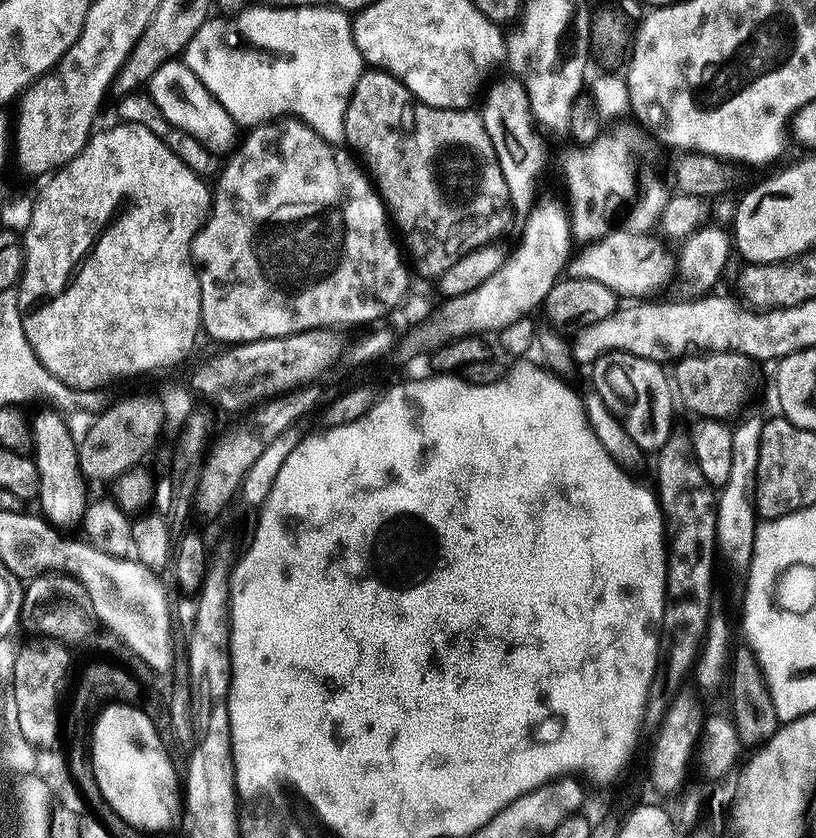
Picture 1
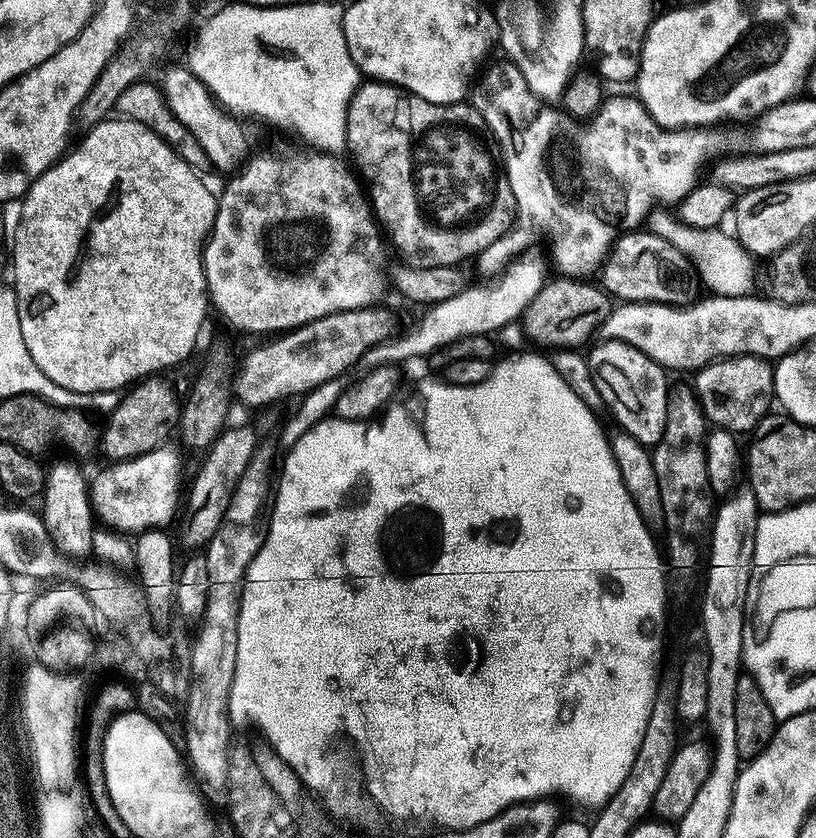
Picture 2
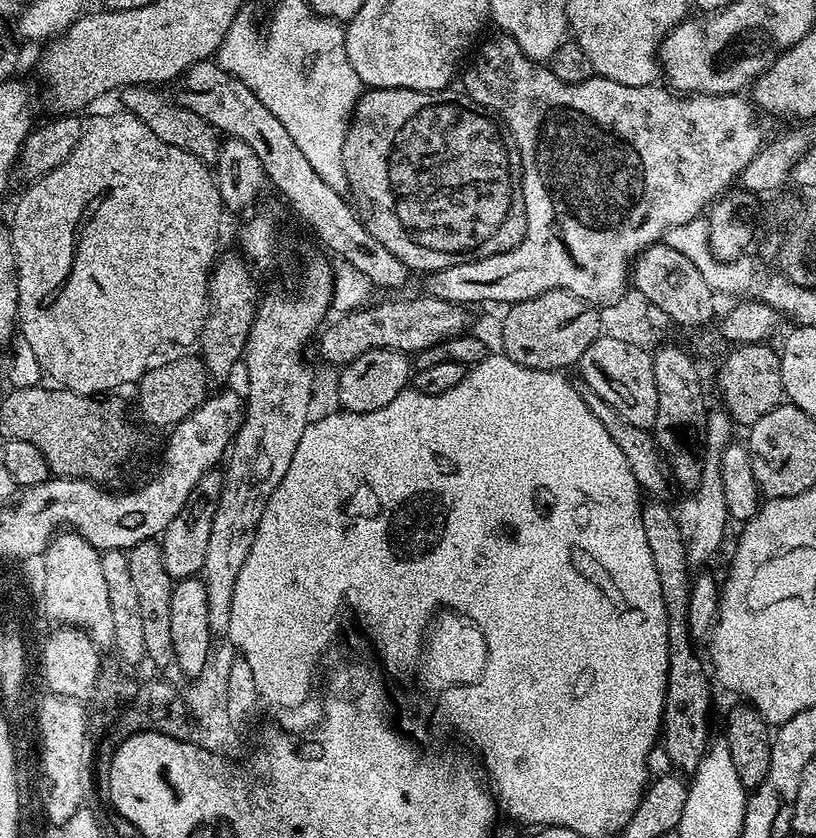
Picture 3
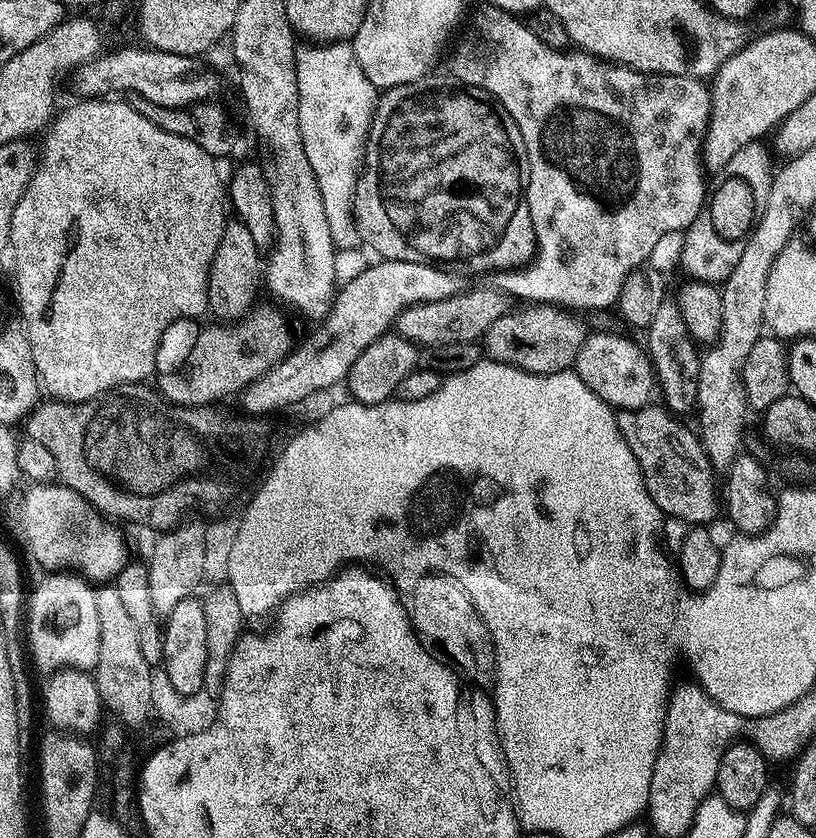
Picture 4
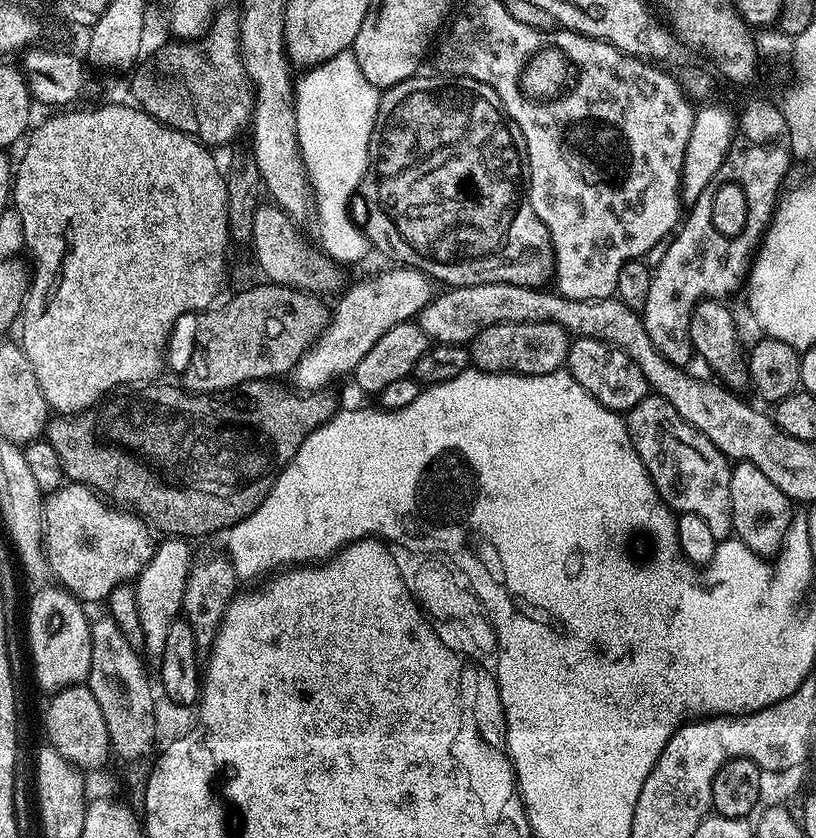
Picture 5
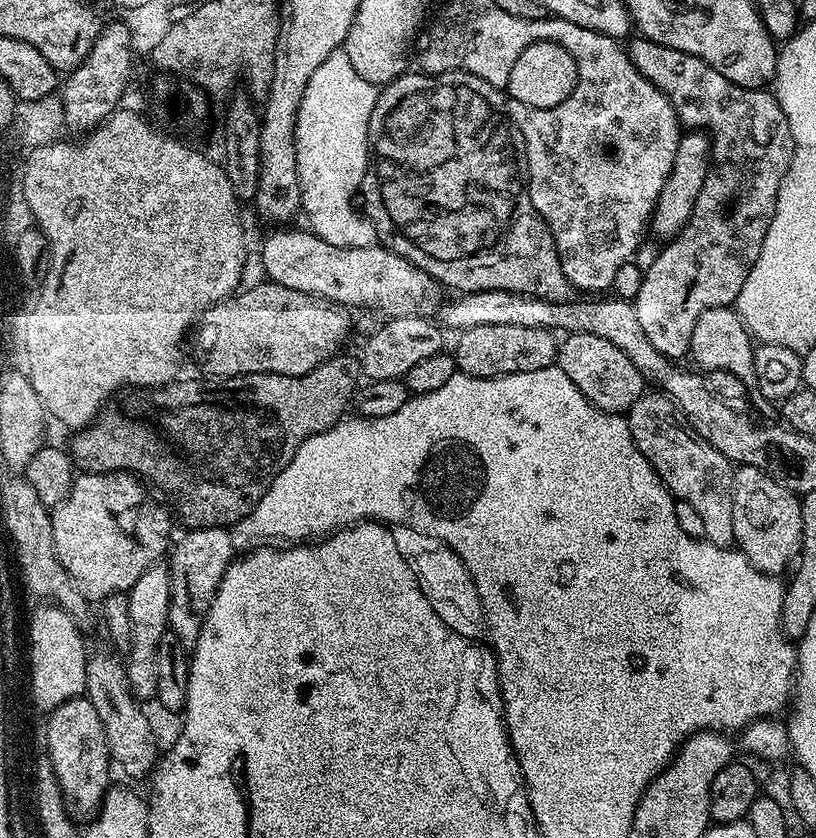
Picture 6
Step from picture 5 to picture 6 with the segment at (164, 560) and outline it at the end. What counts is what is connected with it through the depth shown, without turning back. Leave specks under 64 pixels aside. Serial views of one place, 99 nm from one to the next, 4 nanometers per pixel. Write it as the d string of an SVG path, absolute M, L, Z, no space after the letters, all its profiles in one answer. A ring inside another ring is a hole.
M155 564L147 569L128 591L130 602L130 622L133 625L134 638L131 650L127 653L124 665L130 691L138 701L148 702L155 699L157 692L157 650L168 631L170 606L169 569Z

